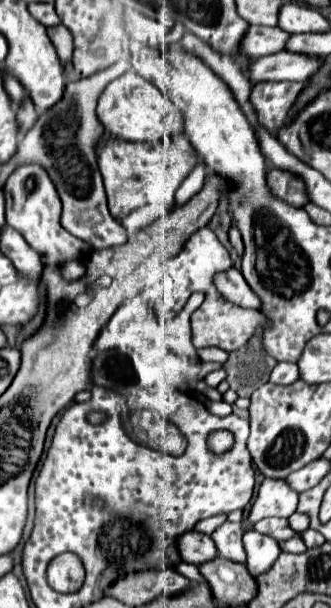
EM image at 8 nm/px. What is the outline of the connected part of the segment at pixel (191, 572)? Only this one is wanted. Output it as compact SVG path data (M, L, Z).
M178 563L178 567L176 567L176 571L180 571L182 575L186 575L192 583L204 583L206 579L200 575L200 571L198 571L198 567L194 567L194 565L188 565L188 563Z

